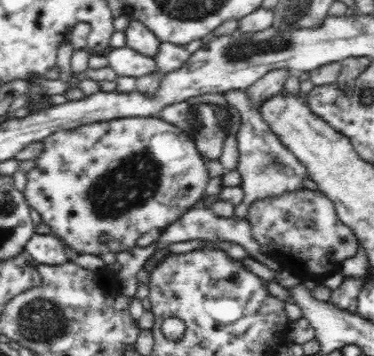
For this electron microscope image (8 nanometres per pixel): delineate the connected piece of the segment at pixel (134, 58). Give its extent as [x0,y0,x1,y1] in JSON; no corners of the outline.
[105,46,159,78]

